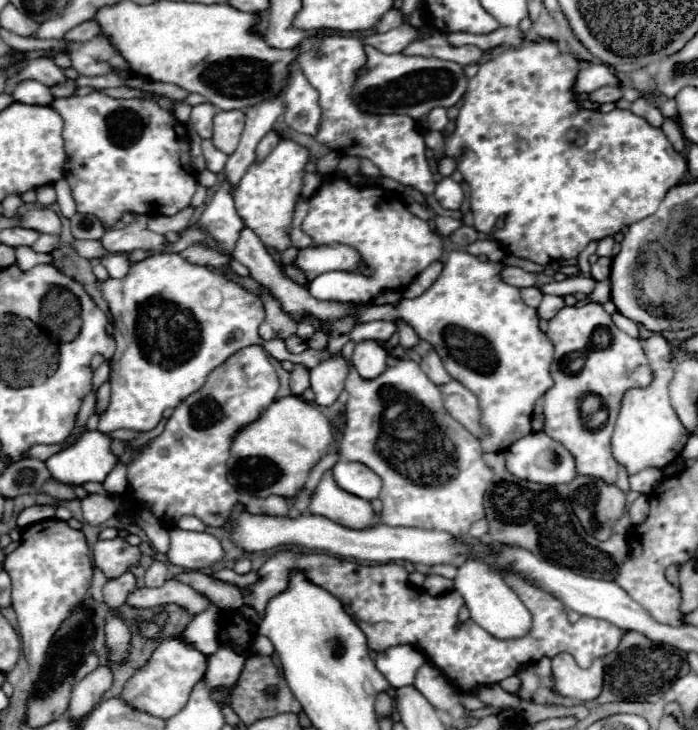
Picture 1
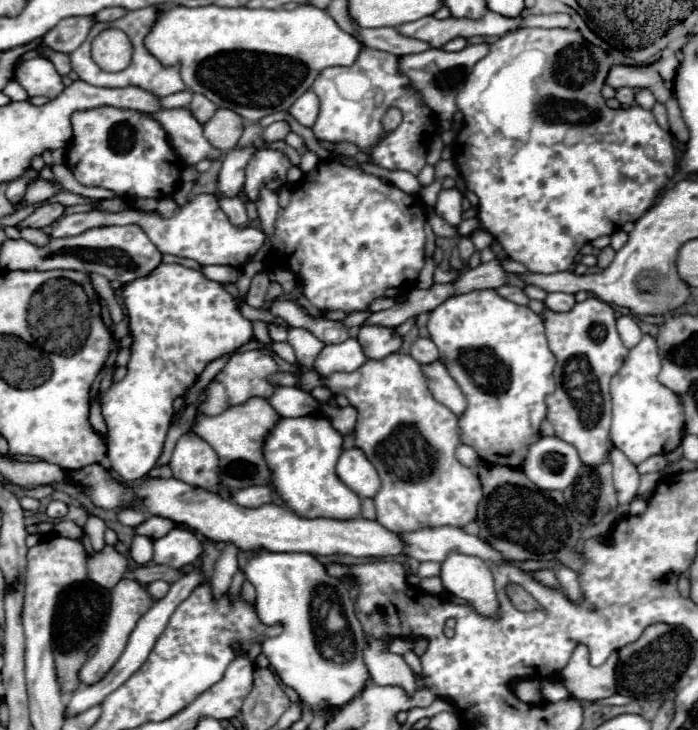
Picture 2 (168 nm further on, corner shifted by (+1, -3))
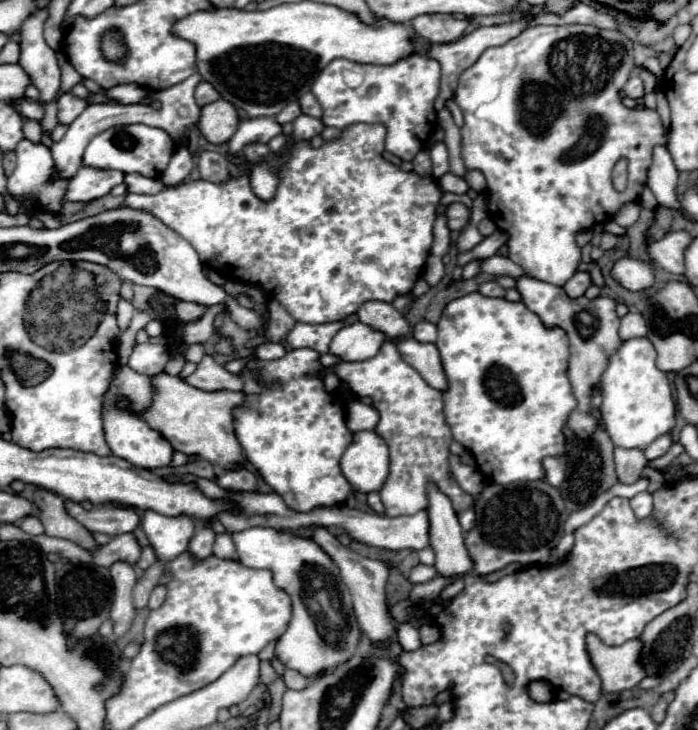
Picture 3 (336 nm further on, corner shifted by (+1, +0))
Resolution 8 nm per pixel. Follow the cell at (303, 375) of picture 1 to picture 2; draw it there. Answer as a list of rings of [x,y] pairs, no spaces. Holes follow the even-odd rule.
[[[290,328],[288,342],[292,344],[292,348],[296,352],[300,370],[310,372],[314,366],[314,360],[320,354],[320,350],[324,348],[324,344],[314,334],[310,334],[308,330],[302,330],[302,328]]]

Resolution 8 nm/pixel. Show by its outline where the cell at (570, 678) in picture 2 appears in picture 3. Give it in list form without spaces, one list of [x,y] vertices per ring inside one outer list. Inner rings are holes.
[[[594,633],[586,637],[588,653],[602,679],[602,691],[624,691],[636,687],[644,677],[642,669],[642,641],[632,639],[620,647],[604,645]]]

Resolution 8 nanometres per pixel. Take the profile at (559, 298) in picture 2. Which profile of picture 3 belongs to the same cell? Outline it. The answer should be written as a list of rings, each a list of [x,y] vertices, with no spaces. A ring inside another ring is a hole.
[[[578,271],[566,285],[564,285],[564,291],[568,297],[576,299],[576,297],[582,297],[584,291],[592,285],[592,279],[590,279],[590,273],[586,271]]]

